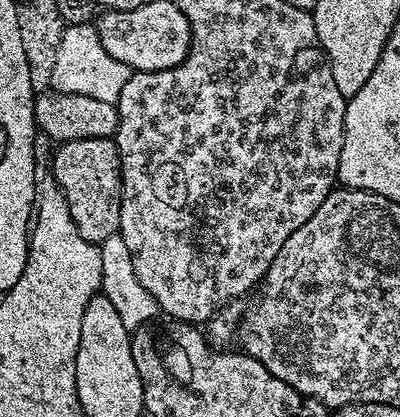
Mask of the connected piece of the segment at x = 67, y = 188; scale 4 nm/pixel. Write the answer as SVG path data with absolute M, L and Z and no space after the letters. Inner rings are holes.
M113 137L78 138L59 145L52 160L51 179L56 181L70 206L70 218L78 226L78 234L86 242L100 244L120 231L120 155Z

